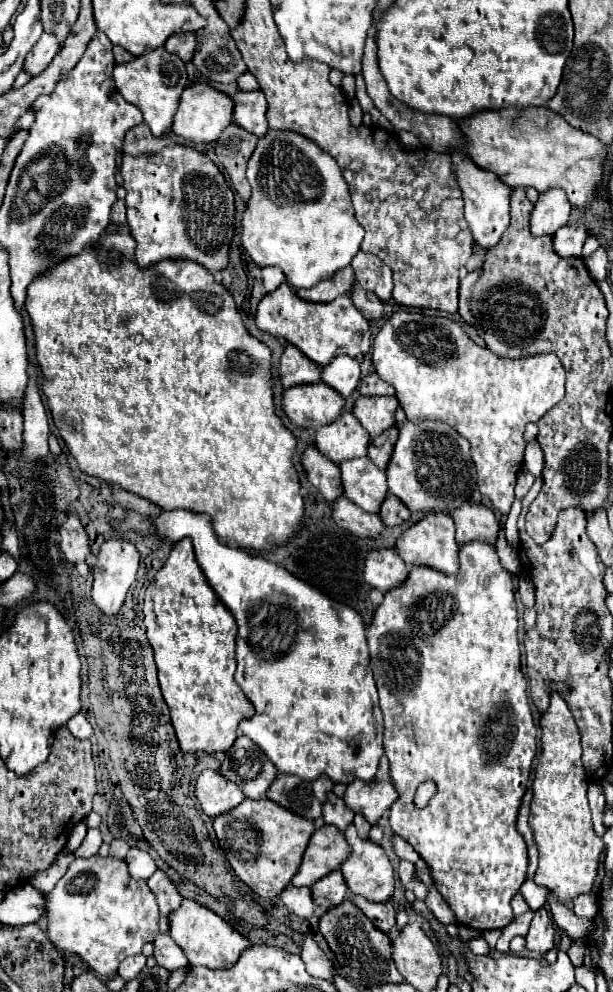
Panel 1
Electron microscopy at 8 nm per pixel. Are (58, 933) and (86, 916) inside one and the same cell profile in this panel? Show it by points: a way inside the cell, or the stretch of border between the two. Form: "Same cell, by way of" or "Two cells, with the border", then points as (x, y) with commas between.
Same cell, by way of (58, 932)

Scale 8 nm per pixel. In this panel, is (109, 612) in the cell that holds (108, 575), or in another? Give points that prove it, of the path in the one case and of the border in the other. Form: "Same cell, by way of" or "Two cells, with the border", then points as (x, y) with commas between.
Same cell, by way of (107, 594)

